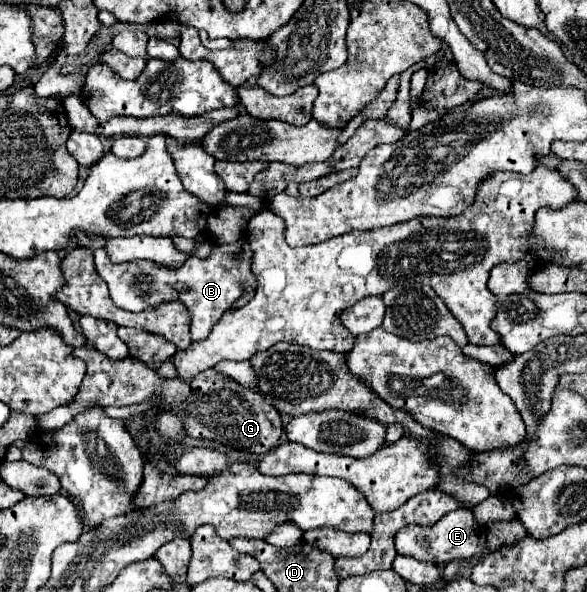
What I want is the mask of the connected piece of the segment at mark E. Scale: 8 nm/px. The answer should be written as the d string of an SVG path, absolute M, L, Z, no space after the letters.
M451 511L443 515L441 521L437 521L431 527L425 525L407 525L399 529L395 535L395 549L399 555L413 557L417 561L427 561L427 563L449 563L453 559L467 559L477 553L481 553L487 547L487 533L481 525L475 523L471 511Z

